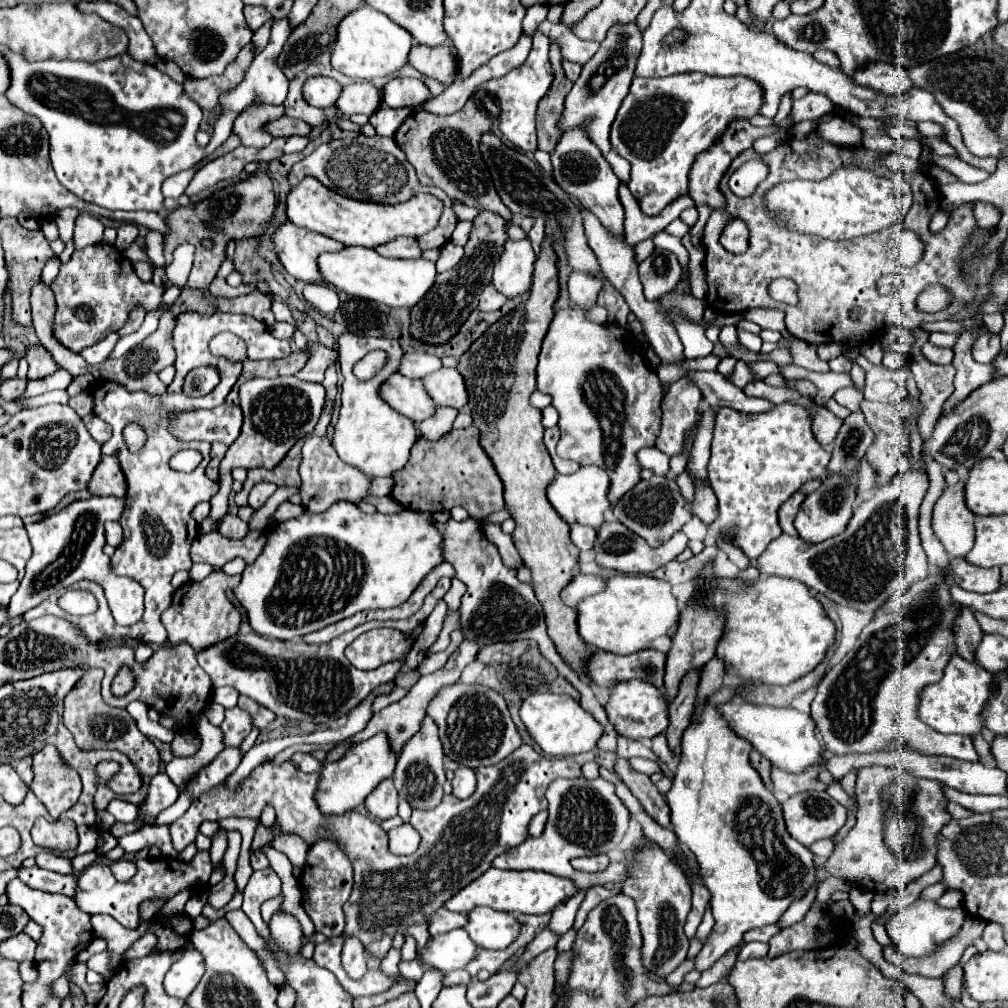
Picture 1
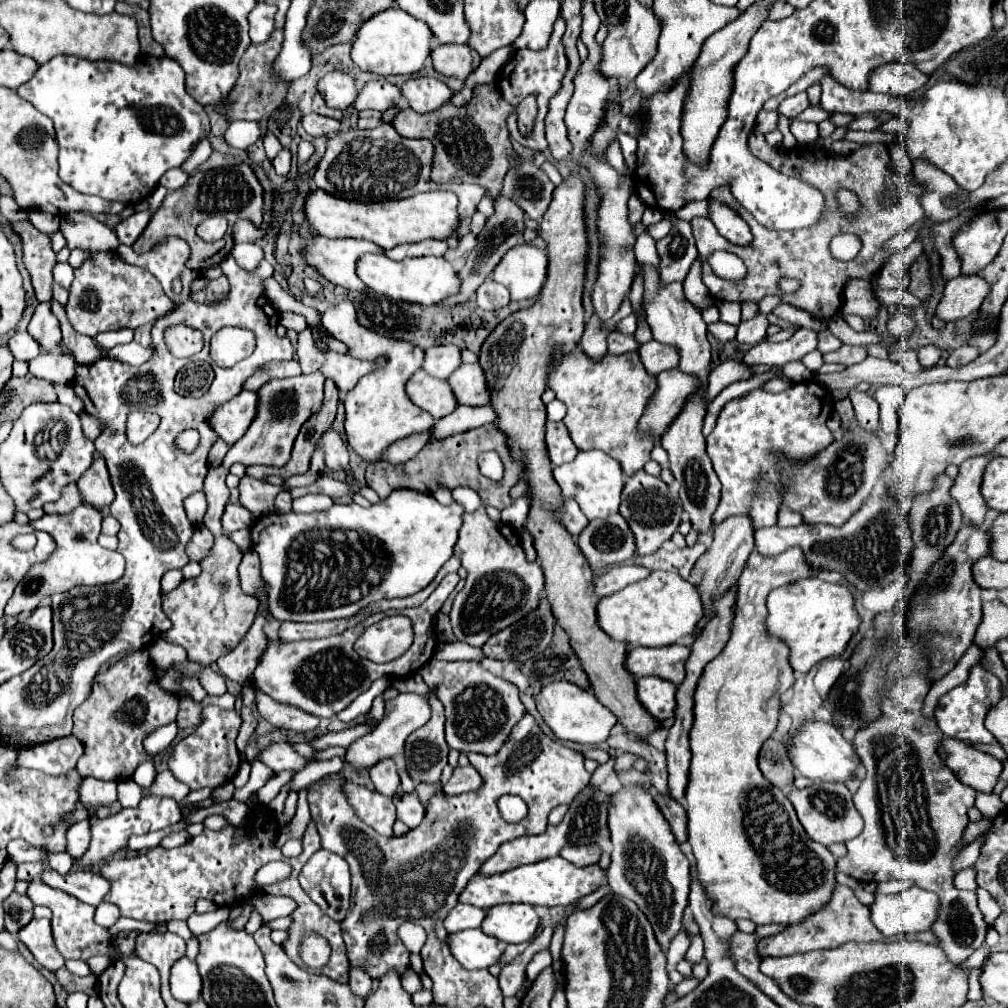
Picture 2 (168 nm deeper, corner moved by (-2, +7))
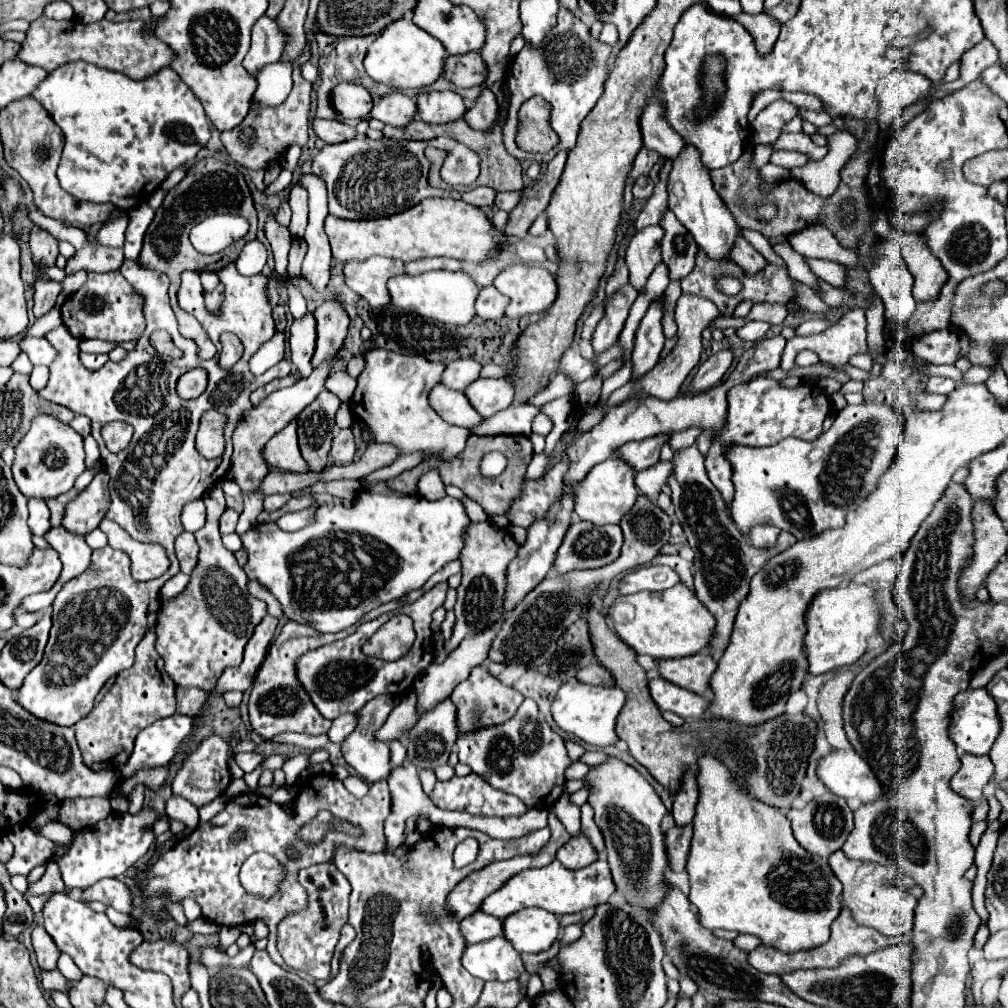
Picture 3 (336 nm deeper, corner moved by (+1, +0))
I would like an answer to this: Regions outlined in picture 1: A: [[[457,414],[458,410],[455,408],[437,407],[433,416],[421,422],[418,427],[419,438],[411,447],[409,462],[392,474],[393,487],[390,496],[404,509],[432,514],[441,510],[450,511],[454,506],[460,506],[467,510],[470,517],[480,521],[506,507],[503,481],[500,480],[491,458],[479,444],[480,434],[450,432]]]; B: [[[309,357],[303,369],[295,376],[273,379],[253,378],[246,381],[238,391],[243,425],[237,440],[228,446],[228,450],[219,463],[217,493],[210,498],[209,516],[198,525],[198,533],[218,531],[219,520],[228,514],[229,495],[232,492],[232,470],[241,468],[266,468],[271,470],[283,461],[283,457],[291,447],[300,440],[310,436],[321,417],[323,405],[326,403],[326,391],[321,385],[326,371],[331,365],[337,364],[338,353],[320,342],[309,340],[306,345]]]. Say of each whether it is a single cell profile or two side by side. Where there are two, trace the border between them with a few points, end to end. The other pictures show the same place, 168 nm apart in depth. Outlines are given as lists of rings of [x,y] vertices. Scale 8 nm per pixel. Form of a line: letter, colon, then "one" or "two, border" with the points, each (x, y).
A: two, border (449, 432), (435, 440), (419, 438)
B: two, border (295, 376), (301, 380), (320, 383)

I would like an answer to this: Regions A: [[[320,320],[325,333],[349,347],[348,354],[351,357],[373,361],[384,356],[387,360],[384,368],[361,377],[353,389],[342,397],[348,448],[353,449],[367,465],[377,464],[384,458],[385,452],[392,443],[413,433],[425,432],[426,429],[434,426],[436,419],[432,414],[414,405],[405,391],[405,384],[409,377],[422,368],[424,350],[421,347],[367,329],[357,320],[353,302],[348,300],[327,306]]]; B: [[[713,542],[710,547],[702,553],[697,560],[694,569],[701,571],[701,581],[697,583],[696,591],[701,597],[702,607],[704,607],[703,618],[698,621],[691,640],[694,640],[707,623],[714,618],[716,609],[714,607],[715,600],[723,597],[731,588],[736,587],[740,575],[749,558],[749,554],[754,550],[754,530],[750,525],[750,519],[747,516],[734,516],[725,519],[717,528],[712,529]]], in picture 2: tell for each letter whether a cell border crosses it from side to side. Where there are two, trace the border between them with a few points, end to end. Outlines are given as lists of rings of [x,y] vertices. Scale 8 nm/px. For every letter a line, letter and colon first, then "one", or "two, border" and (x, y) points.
A: one
B: one

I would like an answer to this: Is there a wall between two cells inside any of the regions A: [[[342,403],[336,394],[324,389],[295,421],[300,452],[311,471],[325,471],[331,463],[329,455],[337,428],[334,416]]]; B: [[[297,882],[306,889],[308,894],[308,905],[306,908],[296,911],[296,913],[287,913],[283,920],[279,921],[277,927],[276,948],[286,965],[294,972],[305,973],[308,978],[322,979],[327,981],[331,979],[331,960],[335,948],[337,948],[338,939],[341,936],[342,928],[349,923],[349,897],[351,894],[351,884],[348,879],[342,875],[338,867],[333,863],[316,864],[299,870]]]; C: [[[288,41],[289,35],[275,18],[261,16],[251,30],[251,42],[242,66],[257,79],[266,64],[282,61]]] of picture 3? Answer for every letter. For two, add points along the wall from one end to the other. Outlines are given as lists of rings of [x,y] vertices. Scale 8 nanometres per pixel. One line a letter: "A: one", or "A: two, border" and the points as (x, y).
A: one
B: one
C: one

